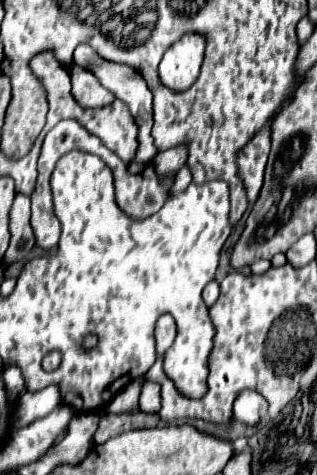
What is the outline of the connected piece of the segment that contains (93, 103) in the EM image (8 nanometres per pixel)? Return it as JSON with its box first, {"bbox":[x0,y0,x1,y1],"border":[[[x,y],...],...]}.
{"bbox":[70,65,116,107],"border":[[[70,65],[70,77],[72,77],[72,95],[82,107],[106,107],[116,97],[106,91],[98,79],[80,65]]]}

